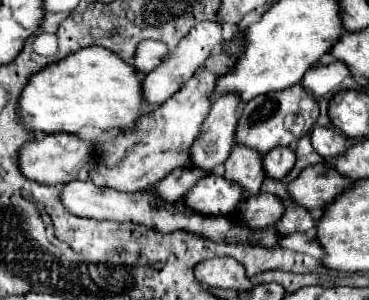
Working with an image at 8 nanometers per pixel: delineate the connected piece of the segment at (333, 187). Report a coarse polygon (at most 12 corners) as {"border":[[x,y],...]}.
{"border":[[326,163],[306,167],[288,193],[294,205],[320,209],[350,185]]}

